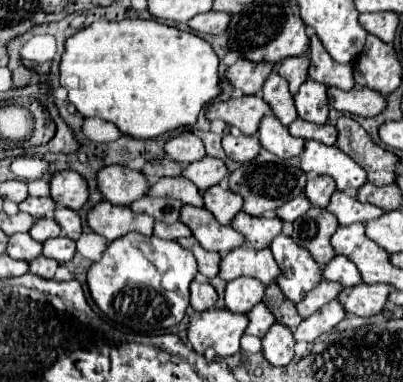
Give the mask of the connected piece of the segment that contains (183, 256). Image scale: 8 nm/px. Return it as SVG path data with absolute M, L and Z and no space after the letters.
M130 232L108 244L104 256L94 262L88 270L88 288L92 288L92 298L98 308L116 324L130 328L138 334L158 334L174 324L178 324L190 304L190 282L198 272L196 258L190 250L182 248L178 242L162 240L156 236L144 236L140 232Z

